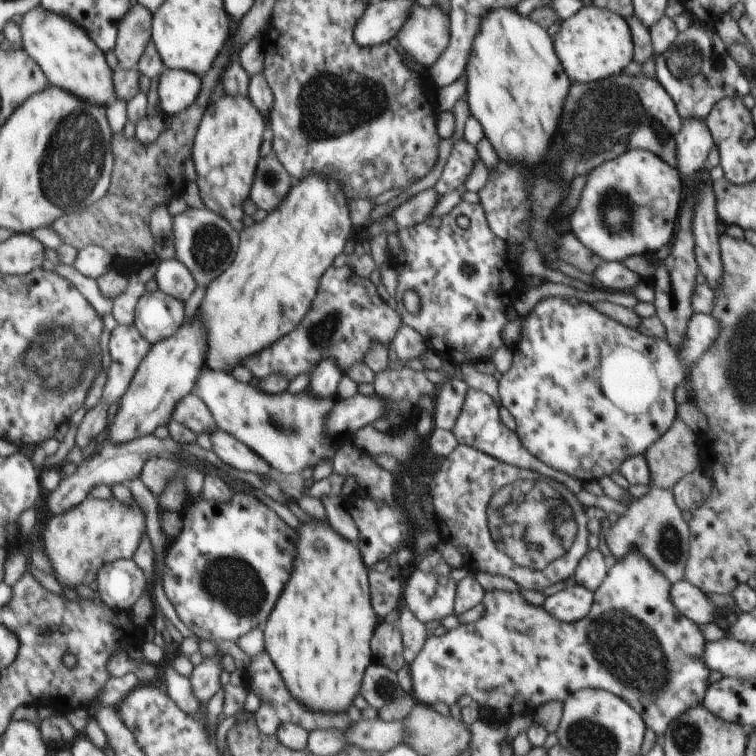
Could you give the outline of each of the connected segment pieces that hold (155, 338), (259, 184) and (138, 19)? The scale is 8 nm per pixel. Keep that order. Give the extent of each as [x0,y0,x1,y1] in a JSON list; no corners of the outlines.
[[135,291,184,344],[249,152,294,213],[113,4,154,70]]

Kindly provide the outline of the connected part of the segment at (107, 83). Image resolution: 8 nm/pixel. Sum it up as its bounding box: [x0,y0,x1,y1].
[19,4,118,107]

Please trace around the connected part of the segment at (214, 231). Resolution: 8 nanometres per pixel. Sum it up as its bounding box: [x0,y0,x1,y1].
[173,207,240,287]

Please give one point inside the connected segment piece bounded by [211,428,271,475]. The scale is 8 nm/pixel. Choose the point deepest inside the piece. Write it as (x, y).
(232, 452)

